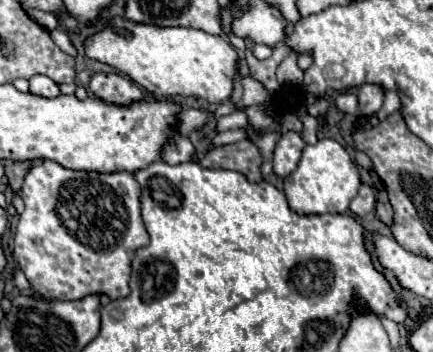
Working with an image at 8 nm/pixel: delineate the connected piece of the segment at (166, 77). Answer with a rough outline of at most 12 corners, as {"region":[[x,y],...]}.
{"region":[[112,17],[92,59],[156,97],[224,103],[238,53],[198,29]]}

